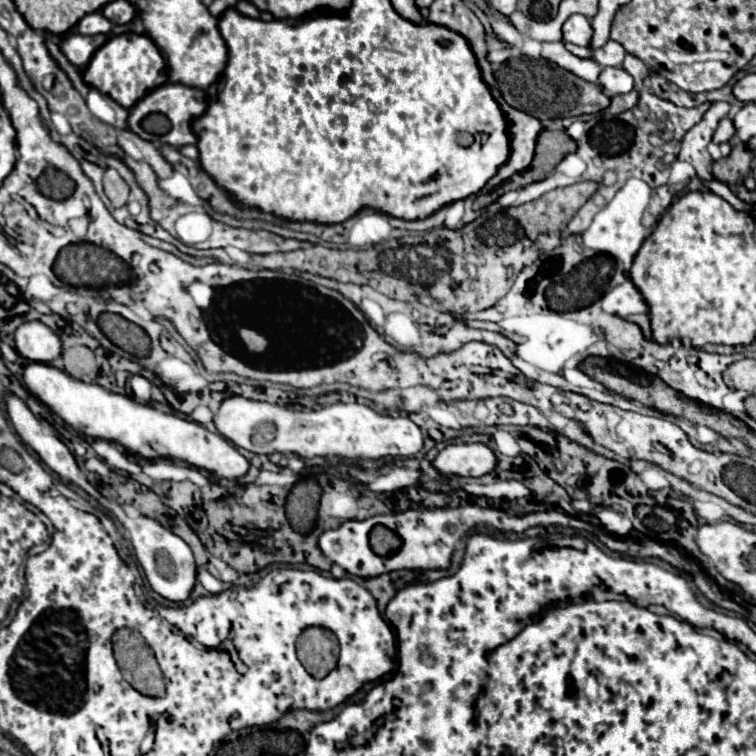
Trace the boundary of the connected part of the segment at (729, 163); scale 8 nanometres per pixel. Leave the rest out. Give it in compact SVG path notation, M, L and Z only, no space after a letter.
M735 145L731 155L723 159L723 163L713 163L713 177L727 185L743 185L745 177L751 171L751 157L753 153L745 149L745 145Z

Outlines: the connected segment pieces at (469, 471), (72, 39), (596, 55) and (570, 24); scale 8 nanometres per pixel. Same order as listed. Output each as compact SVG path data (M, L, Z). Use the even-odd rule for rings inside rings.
M483 443L447 445L431 461L441 477L481 477L489 473L497 459L493 451Z
M71 33L67 37L61 39L59 47L63 51L63 55L79 69L79 71L85 71L87 63L91 61L93 53L107 41L105 35L93 35L93 37L87 37L87 35L79 35L79 33Z
M609 39L603 47L595 49L593 51L593 59L599 63L599 65L605 65L605 67L619 67L623 63L623 57L625 57L625 49L621 43Z
M573 15L569 17L569 21L565 21L563 25L563 41L573 43L573 45L583 45L587 47L591 41L591 25L587 17L581 15Z

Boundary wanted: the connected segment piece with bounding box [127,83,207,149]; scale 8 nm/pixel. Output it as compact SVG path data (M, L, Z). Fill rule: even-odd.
M165 83L165 85L157 87L157 89L153 89L153 91L149 91L141 101L137 101L137 105L133 105L133 107L129 109L127 129L133 131L133 133L137 133L139 137L143 137L143 139L147 139L147 141L157 143L157 145L167 143L167 145L173 145L173 147L179 149L179 147L183 147L183 145L189 145L189 143L195 143L195 141L197 141L197 137L195 137L195 133L193 133L193 129L191 129L191 121L193 121L195 117L203 115L205 109L207 109L207 97L205 97L205 93L203 93L201 89L193 89L193 87L181 85L181 83ZM149 113L163 113L163 115L167 115L169 121L171 121L171 125L173 125L171 131L169 131L167 135L151 135L151 133L145 133L145 131L141 129L141 119L143 119L145 115L149 115Z

